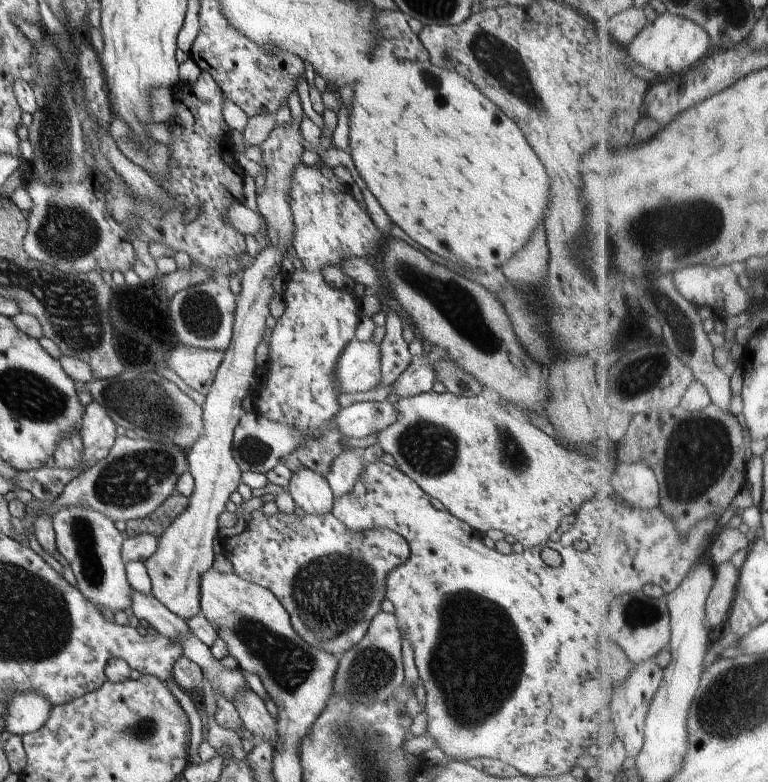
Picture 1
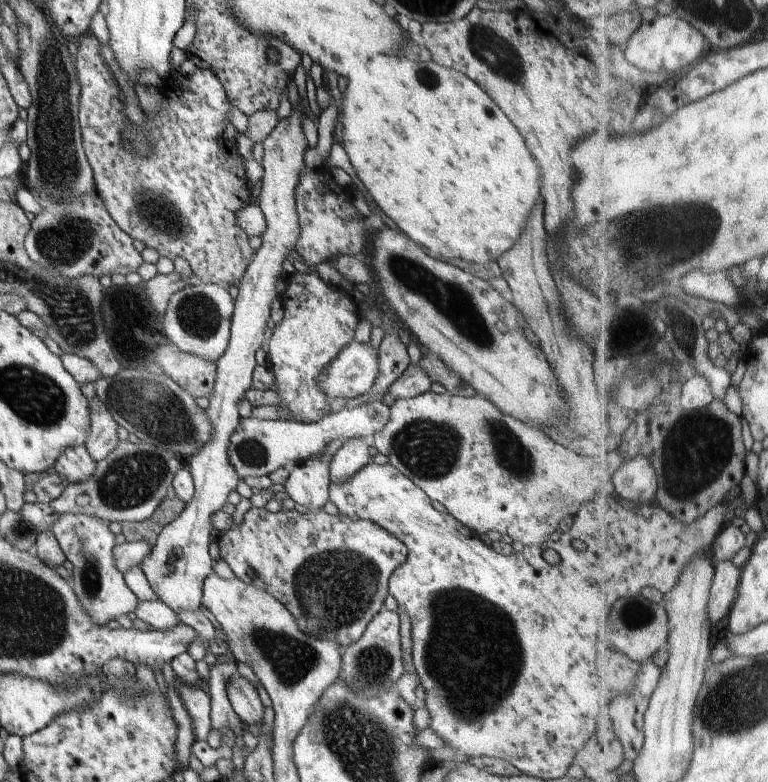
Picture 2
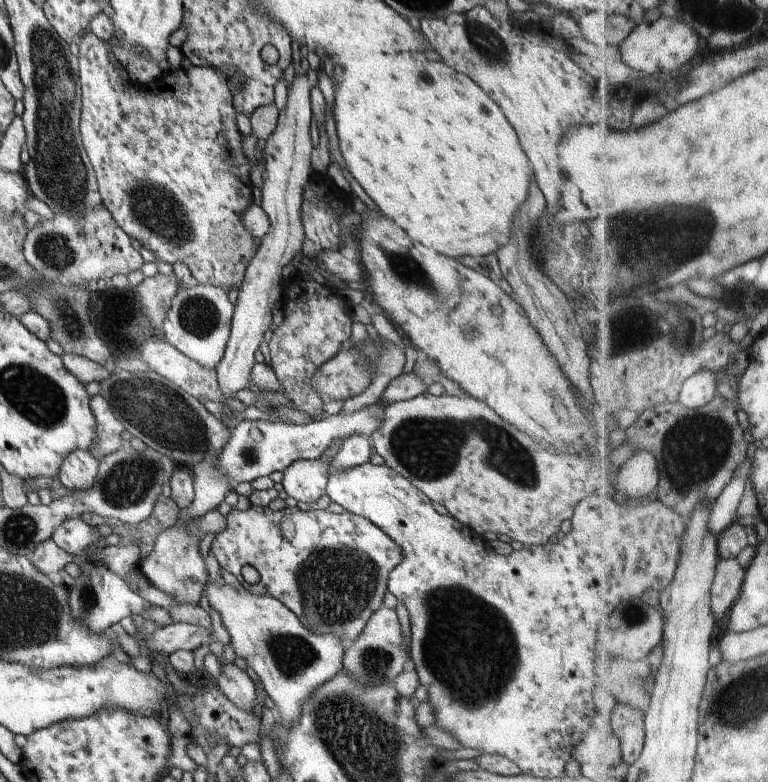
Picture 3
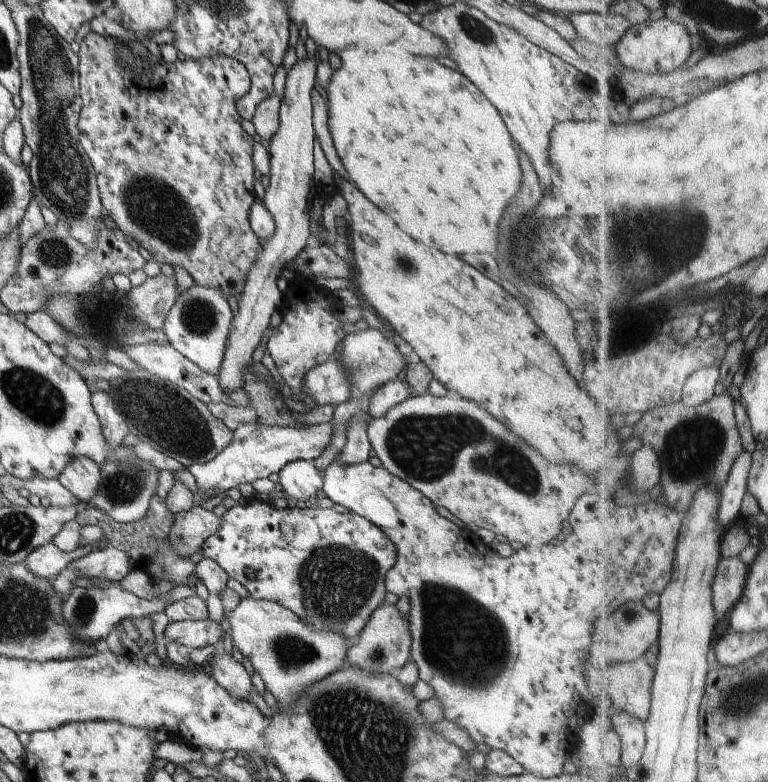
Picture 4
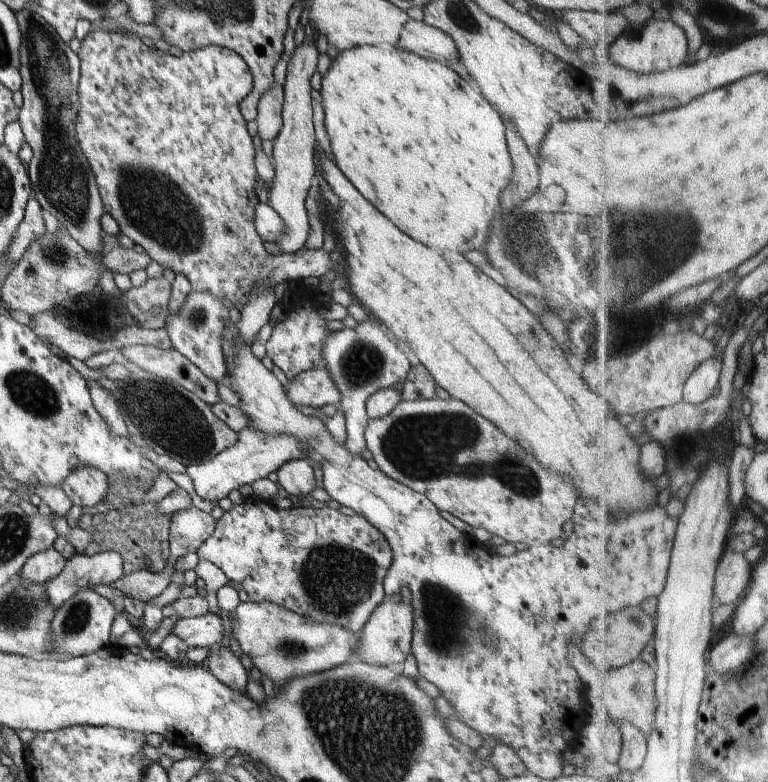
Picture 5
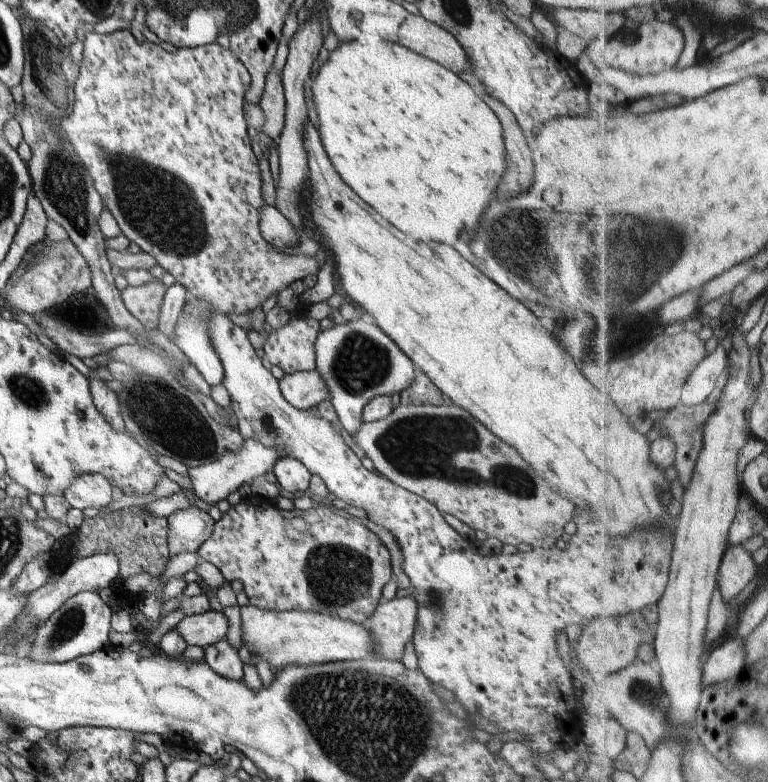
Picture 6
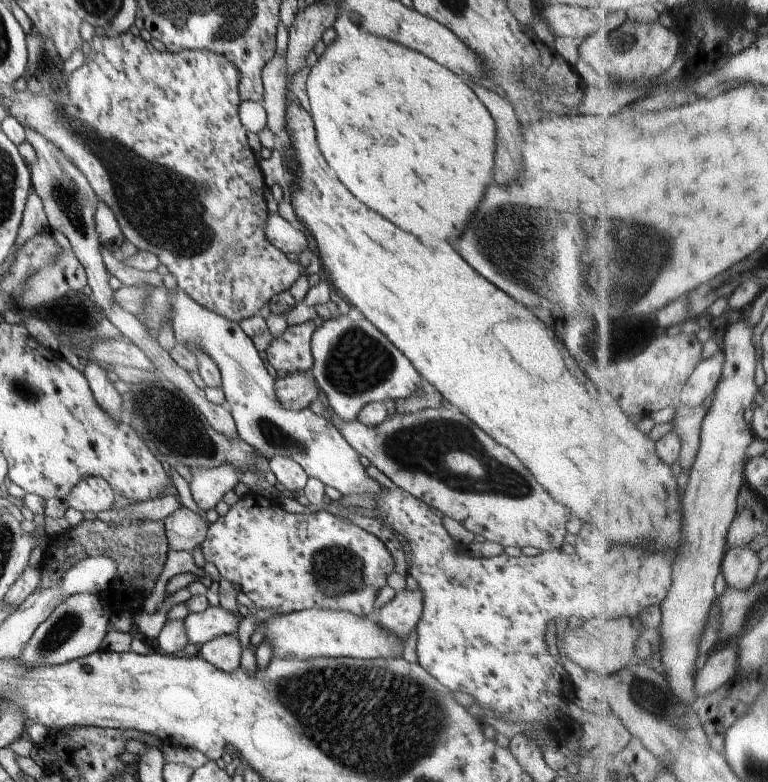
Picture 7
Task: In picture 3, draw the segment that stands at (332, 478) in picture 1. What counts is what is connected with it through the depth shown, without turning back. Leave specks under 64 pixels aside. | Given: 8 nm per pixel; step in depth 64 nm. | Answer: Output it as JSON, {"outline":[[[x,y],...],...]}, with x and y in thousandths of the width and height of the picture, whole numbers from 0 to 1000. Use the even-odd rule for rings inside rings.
{"outline":[[[461,555],[447,563],[443,575],[430,591],[435,601],[453,601],[482,590],[486,570],[482,569],[479,559]]]}

